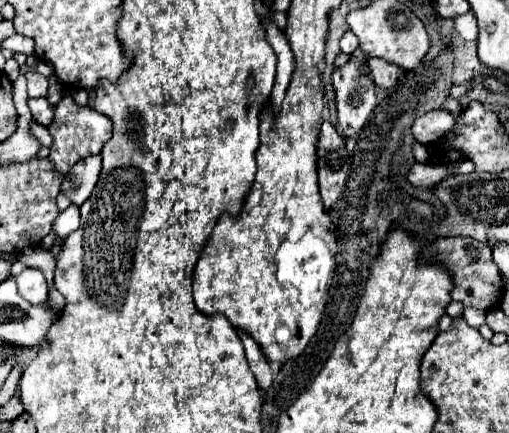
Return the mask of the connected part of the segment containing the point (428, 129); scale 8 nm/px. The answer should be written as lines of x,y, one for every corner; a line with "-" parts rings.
432,110
424,116
416,118
412,124
412,134
422,144
432,144
444,134
448,134
454,128
454,116
446,110

